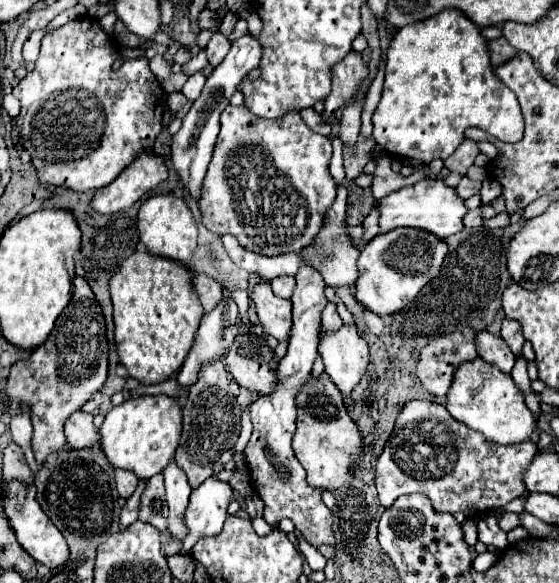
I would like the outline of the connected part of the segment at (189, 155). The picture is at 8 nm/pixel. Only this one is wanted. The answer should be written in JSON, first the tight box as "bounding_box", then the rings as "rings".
{"bounding_box":[171,33,261,199],"rings":[[[249,33],[243,35],[241,39],[237,39],[231,45],[231,51],[227,53],[225,61],[219,67],[215,67],[213,73],[207,77],[203,91],[201,91],[201,97],[191,105],[189,113],[183,119],[181,129],[173,135],[173,139],[171,139],[171,151],[173,151],[171,163],[173,163],[173,169],[177,173],[183,195],[189,195],[189,197],[195,197],[195,199],[201,197],[201,183],[203,183],[207,165],[211,161],[213,145],[215,145],[215,139],[217,139],[217,133],[219,133],[219,115],[225,109],[225,105],[229,103],[229,97],[237,91],[237,83],[249,71],[253,71],[259,61],[261,61],[259,41]]]}

